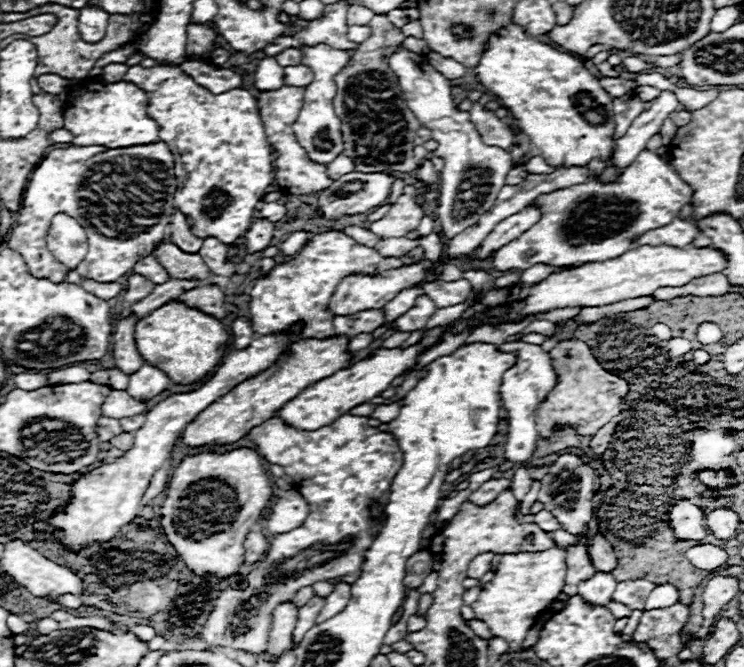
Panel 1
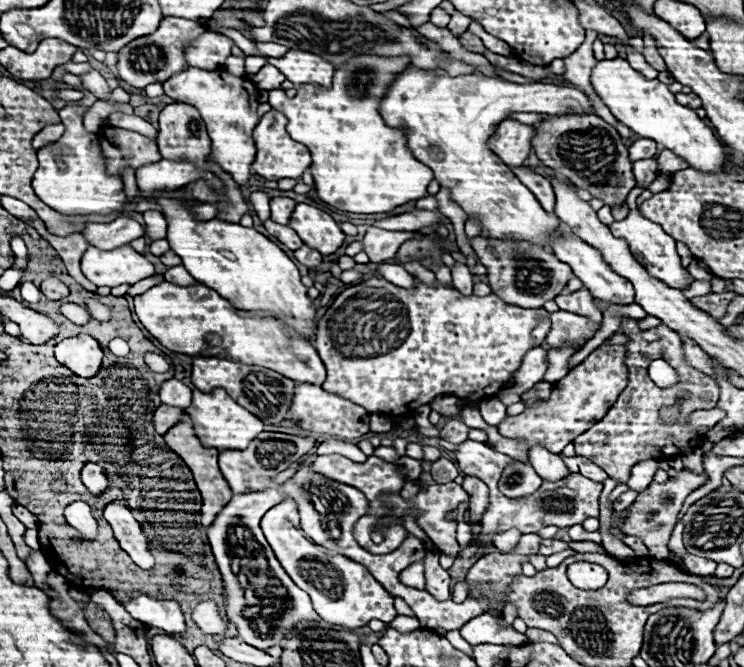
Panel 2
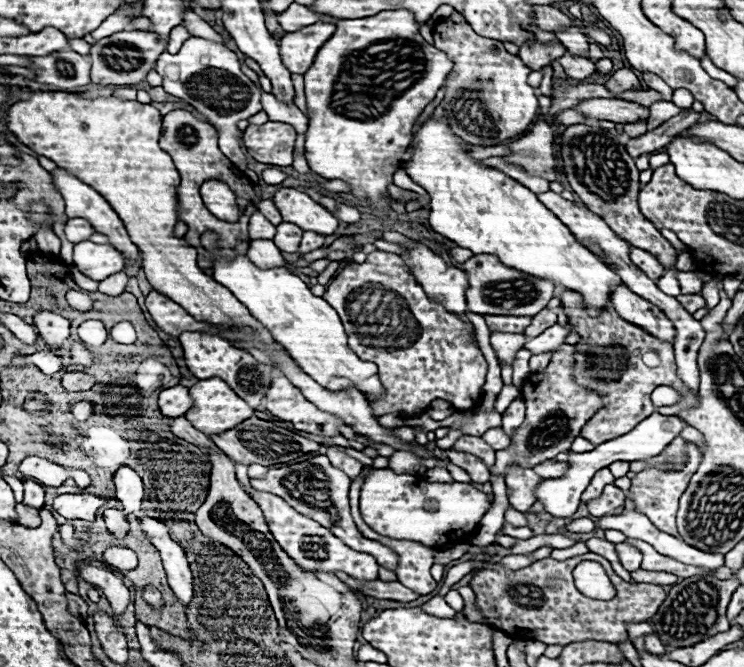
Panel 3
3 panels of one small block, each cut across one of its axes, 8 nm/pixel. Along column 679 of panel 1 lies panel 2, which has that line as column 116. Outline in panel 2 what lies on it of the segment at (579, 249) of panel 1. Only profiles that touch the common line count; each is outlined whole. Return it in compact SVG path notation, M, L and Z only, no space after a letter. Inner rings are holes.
M64 106L58 110L62 124L66 126L62 138L50 146L38 150L40 166L34 174L32 188L46 206L66 216L88 216L88 214L122 214L126 204L126 192L120 176L110 176L106 172L106 160L102 158L102 150L98 146L98 136L84 130L82 116L86 108L82 106ZM58 160L66 164L62 170Z

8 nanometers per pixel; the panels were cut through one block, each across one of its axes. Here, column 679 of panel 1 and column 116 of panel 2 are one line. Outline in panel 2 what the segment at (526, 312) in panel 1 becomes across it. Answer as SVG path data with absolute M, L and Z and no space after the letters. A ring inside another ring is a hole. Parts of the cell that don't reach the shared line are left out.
M90 246L82 256L82 274L96 286L114 288L154 276L154 266L130 246L114 250L98 250Z

